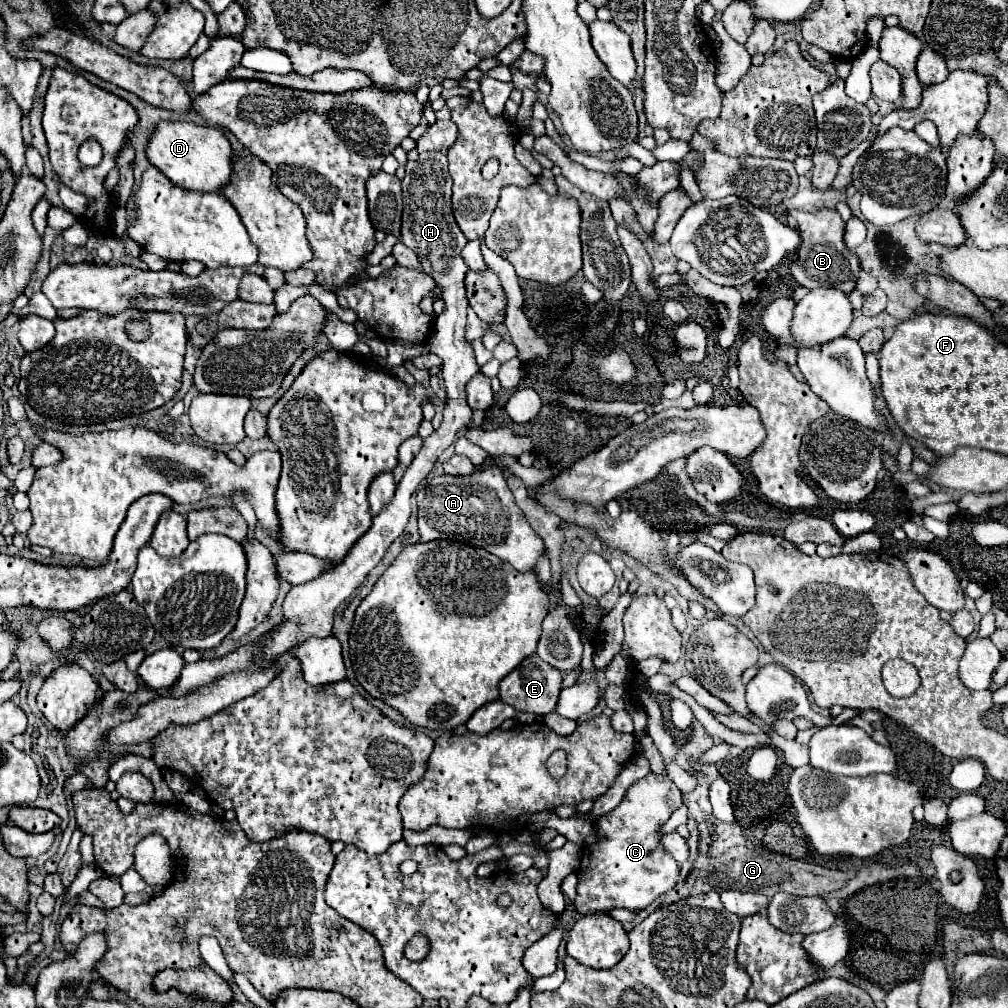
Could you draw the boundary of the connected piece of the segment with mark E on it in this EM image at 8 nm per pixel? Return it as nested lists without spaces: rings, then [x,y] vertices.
[[[536,653],[528,655],[512,673],[508,673],[500,681],[500,699],[508,705],[512,705],[518,711],[534,713],[534,715],[546,715],[554,711],[558,695],[562,691],[562,673],[548,663],[544,663]]]

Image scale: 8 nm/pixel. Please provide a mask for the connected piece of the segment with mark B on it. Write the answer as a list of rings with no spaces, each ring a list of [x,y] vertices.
[[[820,209],[816,213],[794,211],[792,215],[798,221],[798,231],[802,237],[796,259],[790,265],[790,273],[794,275],[794,279],[808,289],[836,287],[844,293],[852,293],[856,289],[856,281],[862,269],[858,257],[852,255],[844,243],[844,221],[836,213],[836,209]]]

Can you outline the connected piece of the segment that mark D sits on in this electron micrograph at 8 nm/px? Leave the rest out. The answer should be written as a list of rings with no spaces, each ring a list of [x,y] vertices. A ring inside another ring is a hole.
[[[162,121],[146,147],[146,155],[150,163],[156,165],[172,183],[190,191],[220,191],[220,187],[228,183],[228,175],[232,175],[232,145],[214,127],[200,127],[182,121]]]

